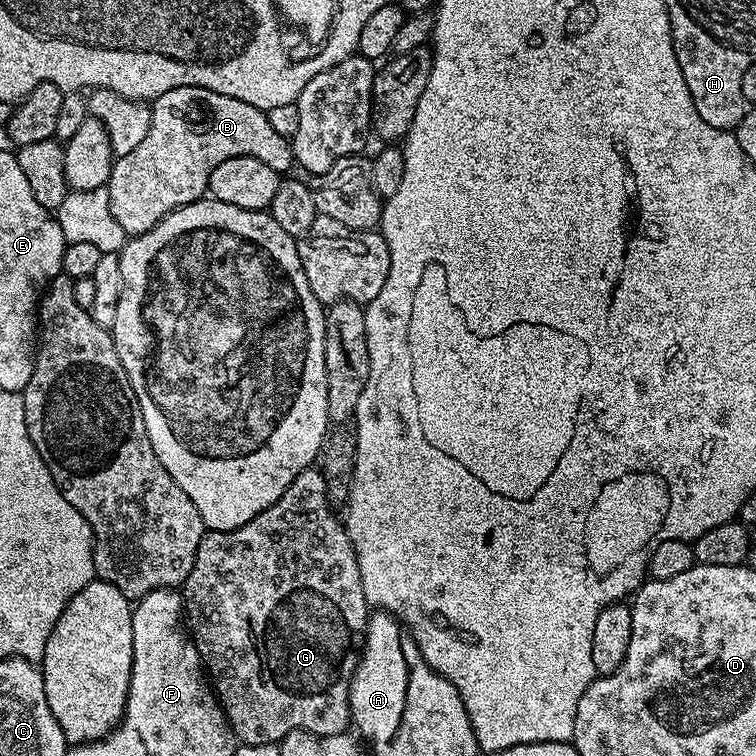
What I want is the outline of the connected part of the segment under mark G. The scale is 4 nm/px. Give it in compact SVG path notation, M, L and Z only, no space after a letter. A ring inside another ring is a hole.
M313 466L302 470L290 486L278 498L278 502L262 510L250 522L232 532L205 531L202 542L198 542L198 554L194 566L182 585L182 611L186 621L188 635L196 645L200 662L206 669L206 675L215 691L216 698L228 719L237 741L240 744L276 744L290 730L306 730L315 736L323 737L348 732L352 722L350 710L350 686L352 675L360 661L360 650L364 646L364 632L368 628L370 605L362 590L362 574L358 570L358 558L354 546L348 537L343 519L335 516L333 505L328 502L328 491L323 471Z

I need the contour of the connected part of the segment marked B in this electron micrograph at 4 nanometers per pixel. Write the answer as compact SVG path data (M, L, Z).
M178 86L151 101L152 117L146 138L130 154L115 157L106 185L110 214L129 236L141 236L163 216L193 204L208 191L214 166L226 158L249 156L266 162L270 170L288 174L294 168L291 139L270 126L265 109L214 94L198 86Z

